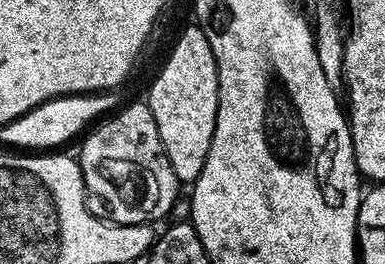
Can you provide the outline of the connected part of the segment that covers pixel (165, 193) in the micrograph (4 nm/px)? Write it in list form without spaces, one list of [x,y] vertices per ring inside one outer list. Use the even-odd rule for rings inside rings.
[[[143,100],[136,101],[133,105],[126,106],[121,113],[115,113],[101,120],[83,138],[84,146],[78,152],[88,209],[95,217],[102,217],[116,225],[156,223],[159,217],[167,218],[171,214],[172,207],[178,200],[176,188],[181,188],[182,182],[174,175],[174,167],[170,167],[170,159],[162,147],[162,139],[158,135],[158,127],[148,104]]]

